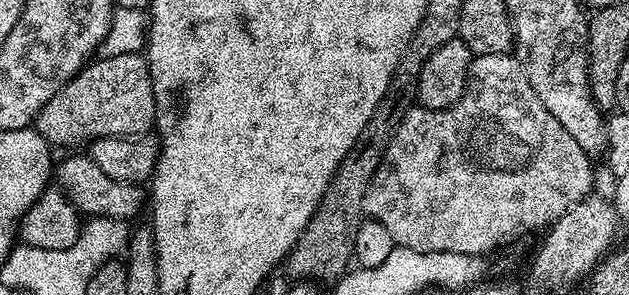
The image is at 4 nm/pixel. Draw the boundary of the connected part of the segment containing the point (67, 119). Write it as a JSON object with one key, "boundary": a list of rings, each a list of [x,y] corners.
{"boundary":[[[141,53],[118,54],[96,58],[85,65],[83,72],[73,80],[50,102],[46,102],[43,110],[37,114],[34,127],[46,138],[49,145],[56,144],[84,144],[102,138],[103,136],[142,136],[156,123],[156,103],[152,79],[148,73],[147,59]]]}

